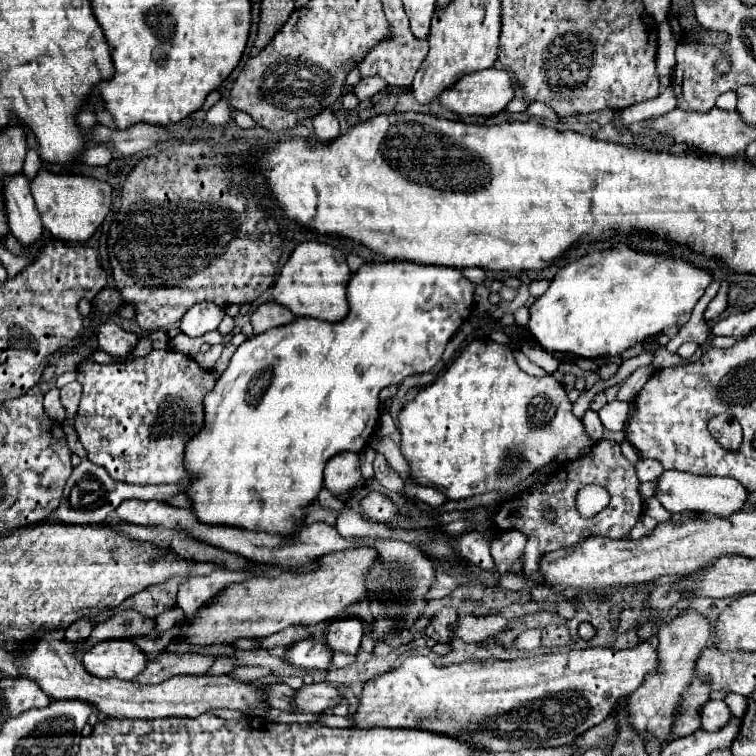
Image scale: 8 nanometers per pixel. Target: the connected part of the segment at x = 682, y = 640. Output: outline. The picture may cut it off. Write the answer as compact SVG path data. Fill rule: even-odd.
M694 610L682 612L678 618L666 622L658 630L658 670L644 678L638 692L632 692L628 698L628 720L630 724L640 732L640 736L646 736L646 732L654 732L660 742L670 742L670 726L674 724L674 712L680 704L680 694L686 690L686 684L690 684L690 676L694 676L694 666L700 656L700 652L710 642L710 622L700 616Z

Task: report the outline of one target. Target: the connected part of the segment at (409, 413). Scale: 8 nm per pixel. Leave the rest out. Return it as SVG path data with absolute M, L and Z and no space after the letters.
M492 340L466 344L450 368L402 408L398 426L402 434L400 450L410 464L412 478L420 486L440 490L448 500L462 500L490 490L508 492L552 460L564 460L570 454L578 458L594 446L582 422L572 414L572 404L562 384L552 374L544 378L528 376L518 368L512 350Z

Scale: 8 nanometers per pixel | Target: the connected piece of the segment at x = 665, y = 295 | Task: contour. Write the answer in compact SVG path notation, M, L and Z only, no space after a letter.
M620 244L604 252L586 254L558 270L546 294L530 306L530 322L526 328L546 352L566 352L580 358L620 356L632 344L660 334L666 326L684 326L710 282L712 276L706 270L694 268L684 260L652 256Z

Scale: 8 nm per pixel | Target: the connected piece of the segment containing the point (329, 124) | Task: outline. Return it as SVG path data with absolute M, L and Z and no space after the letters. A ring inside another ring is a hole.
M322 110L312 118L312 124L316 128L316 140L320 140L322 144L330 144L340 136L340 124L332 110Z

